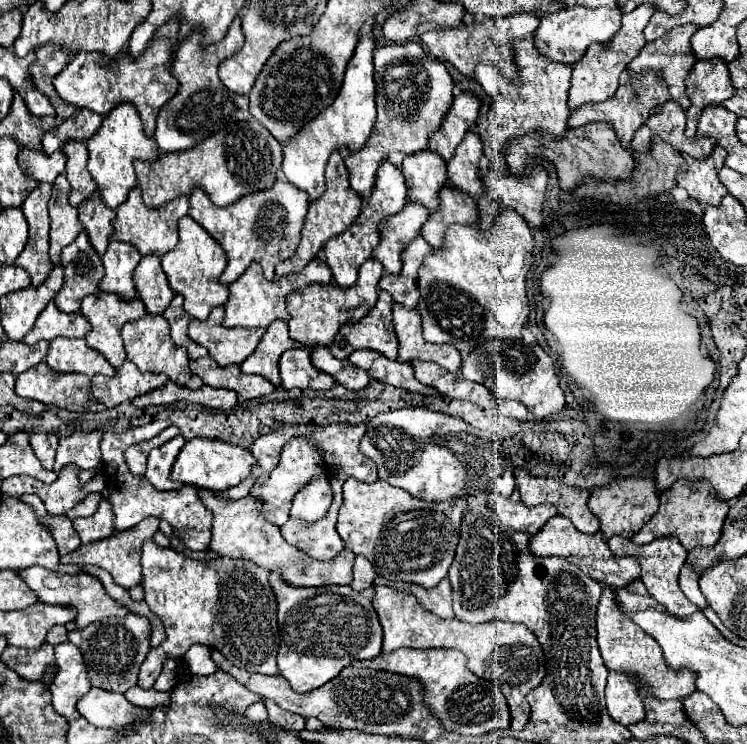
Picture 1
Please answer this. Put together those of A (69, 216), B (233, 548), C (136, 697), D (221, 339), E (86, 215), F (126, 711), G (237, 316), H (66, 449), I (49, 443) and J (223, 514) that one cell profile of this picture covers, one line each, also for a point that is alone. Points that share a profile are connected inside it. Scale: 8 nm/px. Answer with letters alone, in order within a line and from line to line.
A
B J
C
D
E
F
G
H
I

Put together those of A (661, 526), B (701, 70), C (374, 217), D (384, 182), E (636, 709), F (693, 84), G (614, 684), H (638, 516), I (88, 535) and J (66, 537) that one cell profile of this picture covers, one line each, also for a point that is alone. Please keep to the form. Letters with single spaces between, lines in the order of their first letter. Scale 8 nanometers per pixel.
A
B F
C D
E G
H
I
J

